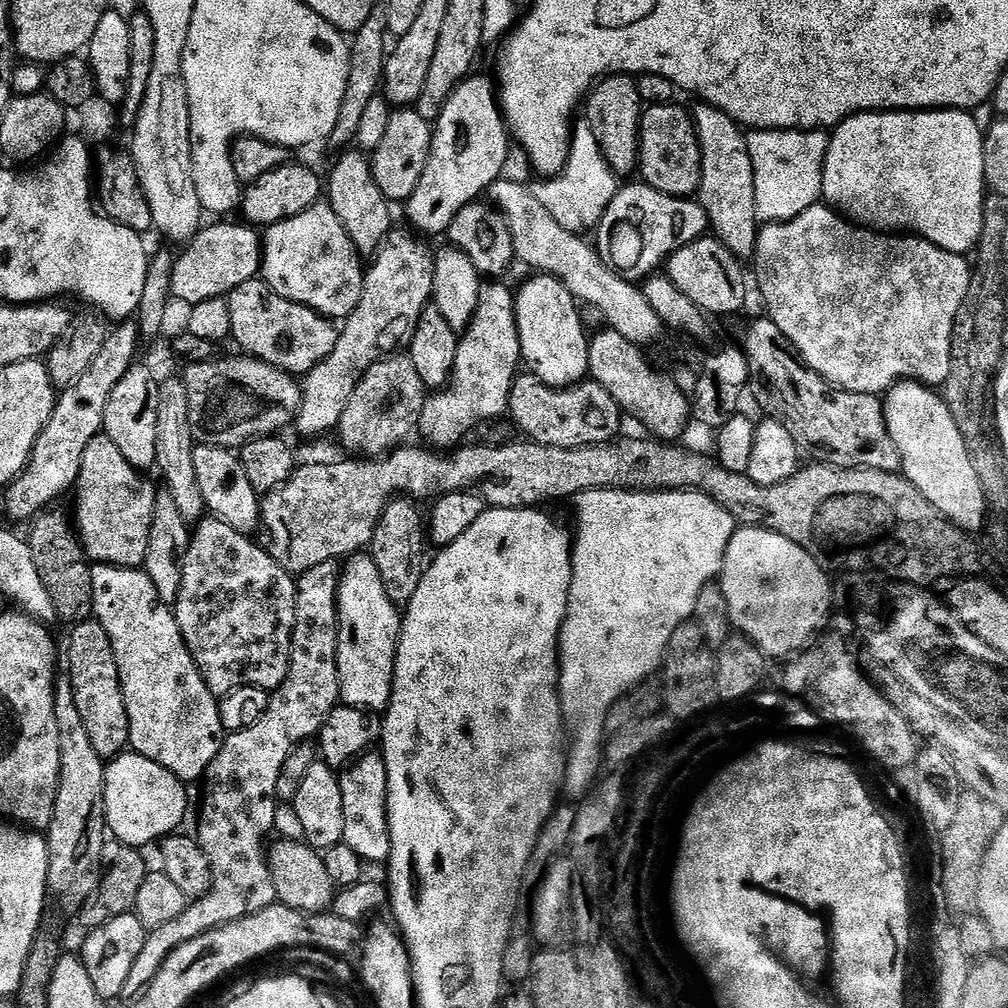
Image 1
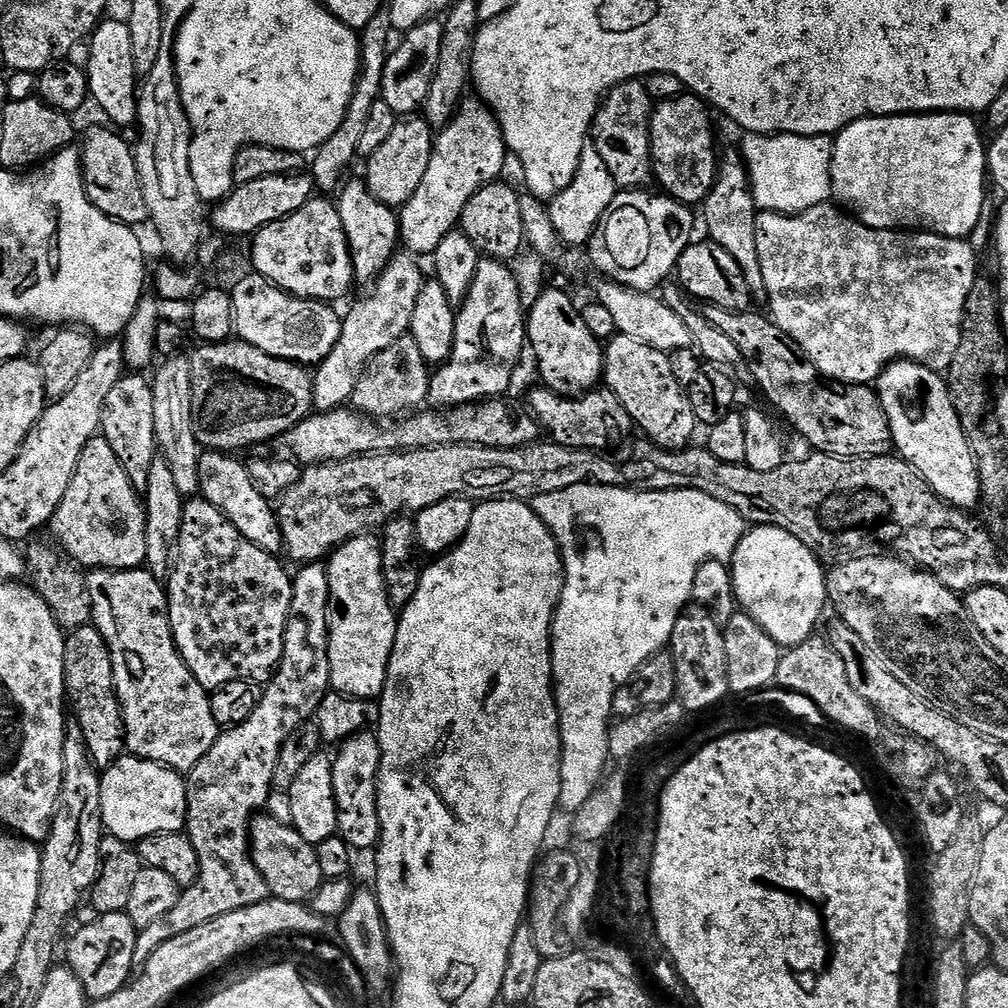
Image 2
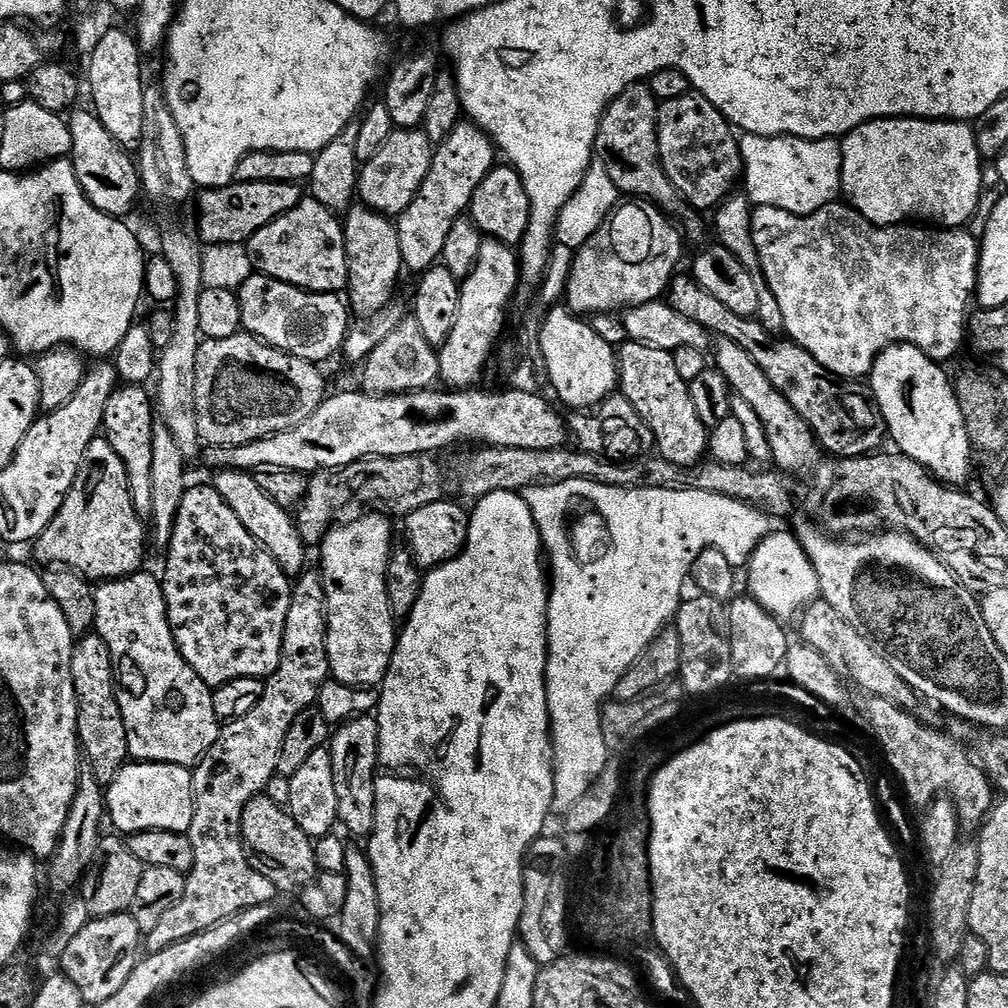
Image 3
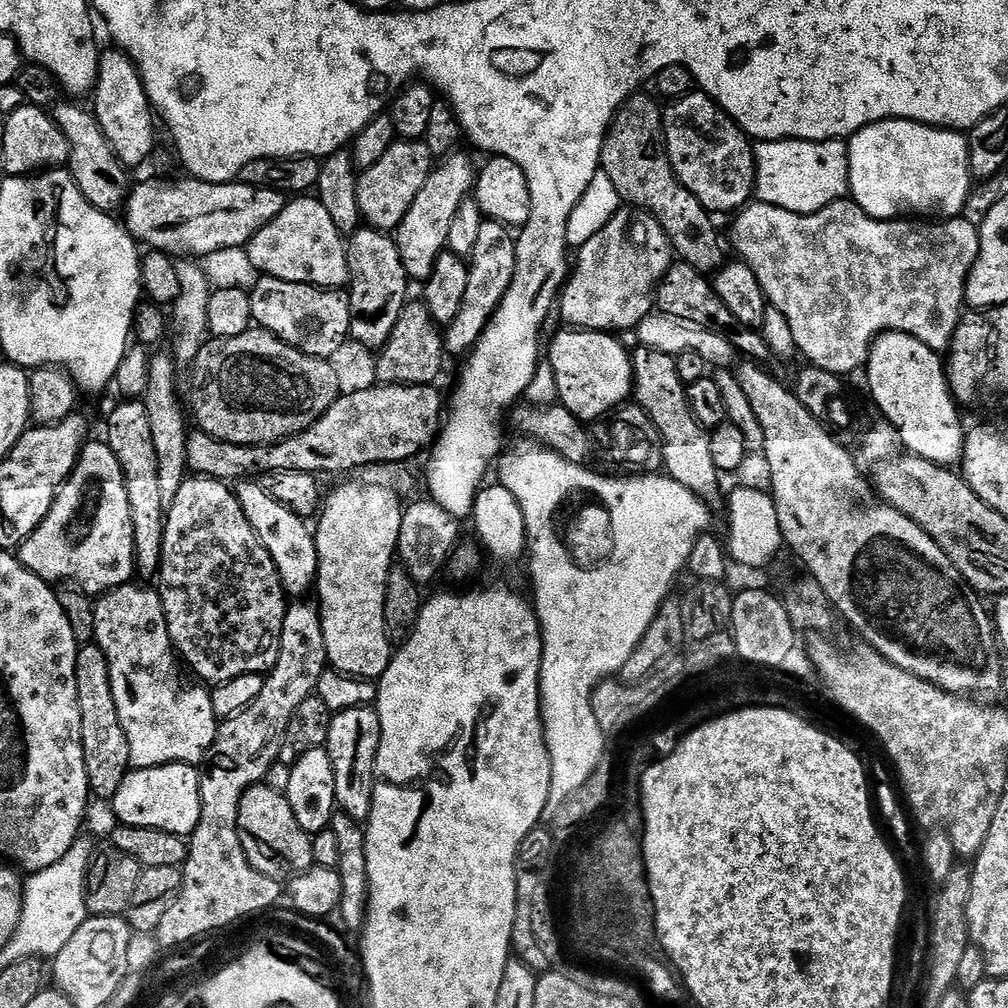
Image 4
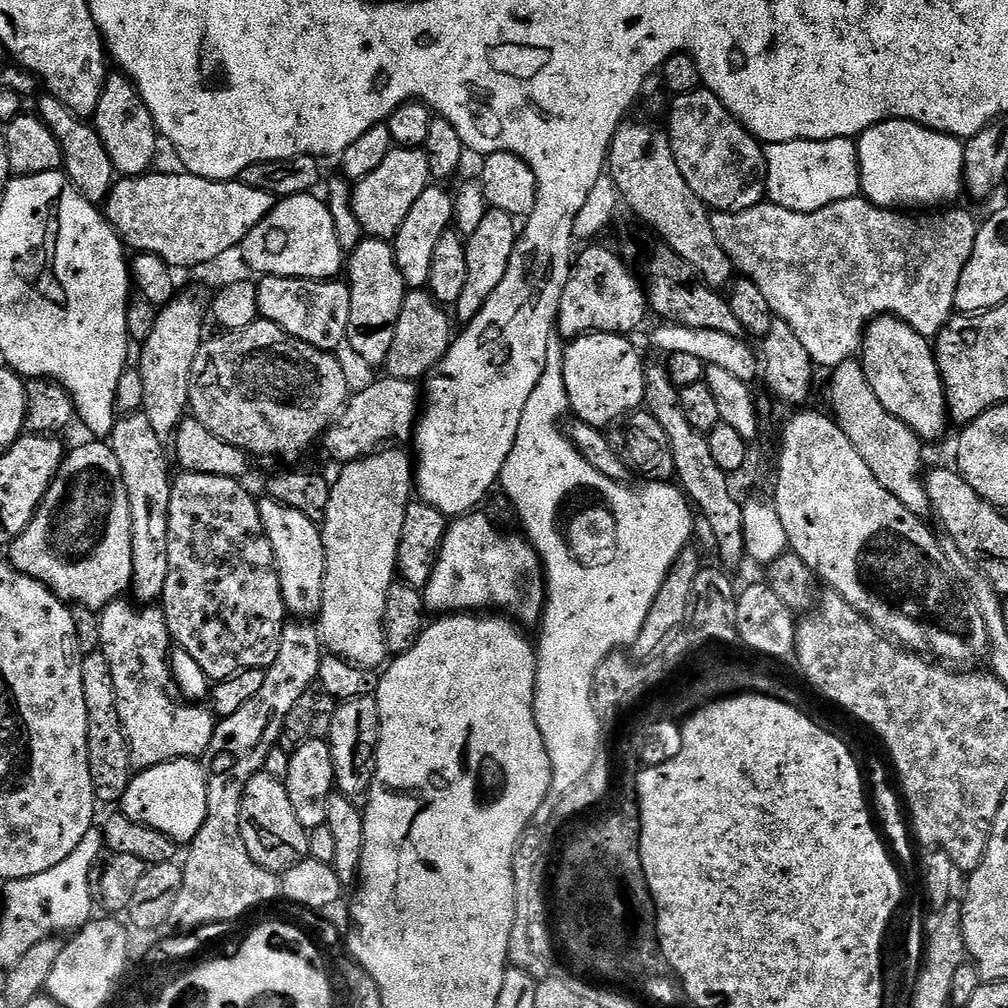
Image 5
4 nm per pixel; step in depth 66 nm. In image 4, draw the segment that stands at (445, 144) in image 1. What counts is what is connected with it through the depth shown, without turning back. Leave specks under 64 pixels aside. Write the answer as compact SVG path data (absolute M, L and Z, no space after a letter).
M456 150L443 157L442 162L433 167L432 173L426 178L426 186L418 190L414 206L406 210L406 218L402 218L394 233L398 254L402 258L402 266L409 281L423 282L430 278L434 262L438 262L440 255L447 249L454 213L458 211L461 202L469 199L477 175L477 169L475 167L472 169L471 158L463 156L460 150Z

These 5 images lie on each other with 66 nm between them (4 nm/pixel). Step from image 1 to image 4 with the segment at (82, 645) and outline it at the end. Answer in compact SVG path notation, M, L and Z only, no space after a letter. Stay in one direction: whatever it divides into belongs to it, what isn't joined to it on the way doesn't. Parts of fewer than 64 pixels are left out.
M94 642L81 647L76 677L82 710L82 750L86 758L88 791L95 799L97 796L104 802L111 802L114 794L118 794L118 786L122 786L132 768L130 742L126 742L126 730L122 730L122 722L118 722L118 706L114 706L108 659Z

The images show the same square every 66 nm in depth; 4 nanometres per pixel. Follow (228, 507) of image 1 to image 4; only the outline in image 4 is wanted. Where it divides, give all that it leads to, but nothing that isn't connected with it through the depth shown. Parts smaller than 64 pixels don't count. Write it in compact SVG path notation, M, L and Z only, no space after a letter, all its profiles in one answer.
M258 482L237 483L234 491L242 513L246 514L246 522L250 522L254 534L262 542L267 559L276 563L285 593L292 598L307 597L313 591L318 574L316 537L309 521L294 514L294 510L286 510L282 502L274 502L274 498L270 498L270 494L266 494Z

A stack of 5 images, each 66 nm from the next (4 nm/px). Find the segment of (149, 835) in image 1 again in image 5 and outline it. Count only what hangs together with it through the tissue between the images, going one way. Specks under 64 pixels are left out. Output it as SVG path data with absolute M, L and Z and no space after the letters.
M199 759L168 760L153 768L137 771L128 783L122 801L123 815L150 830L166 834L177 845L187 846L206 822L206 782L208 773Z

